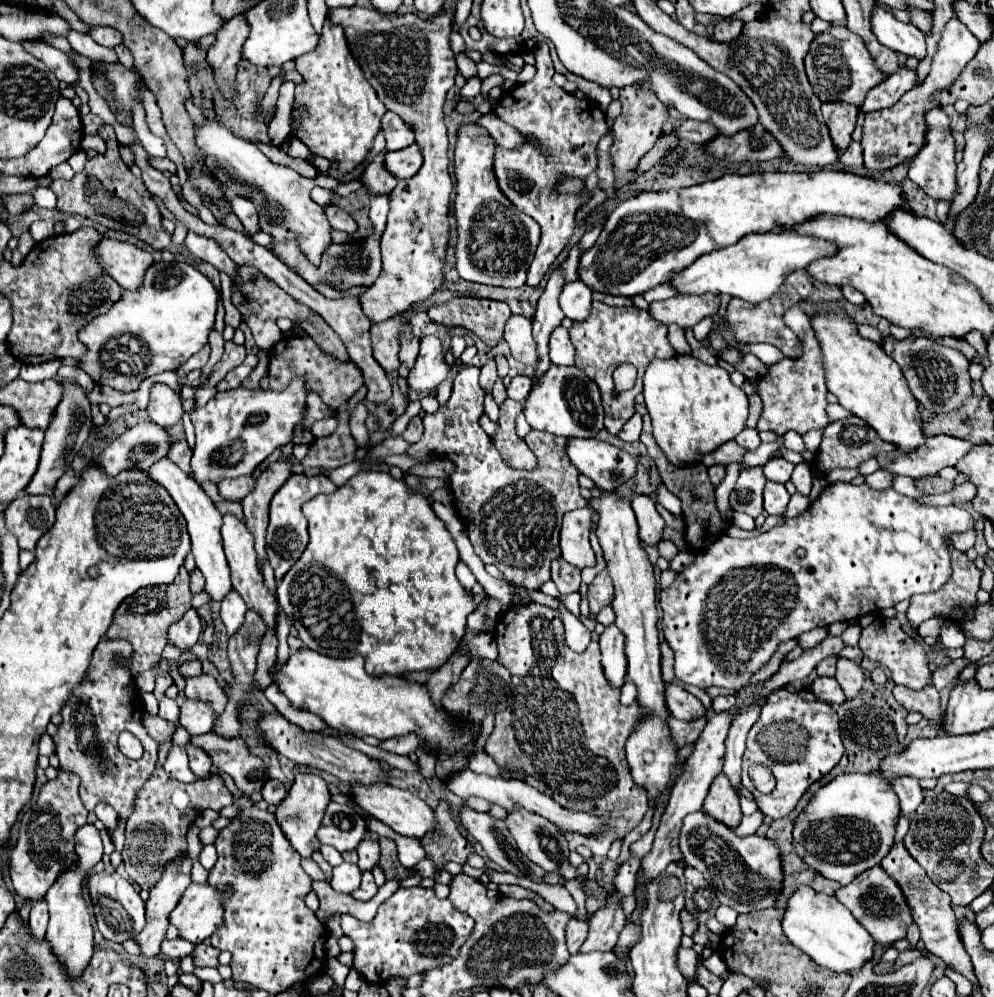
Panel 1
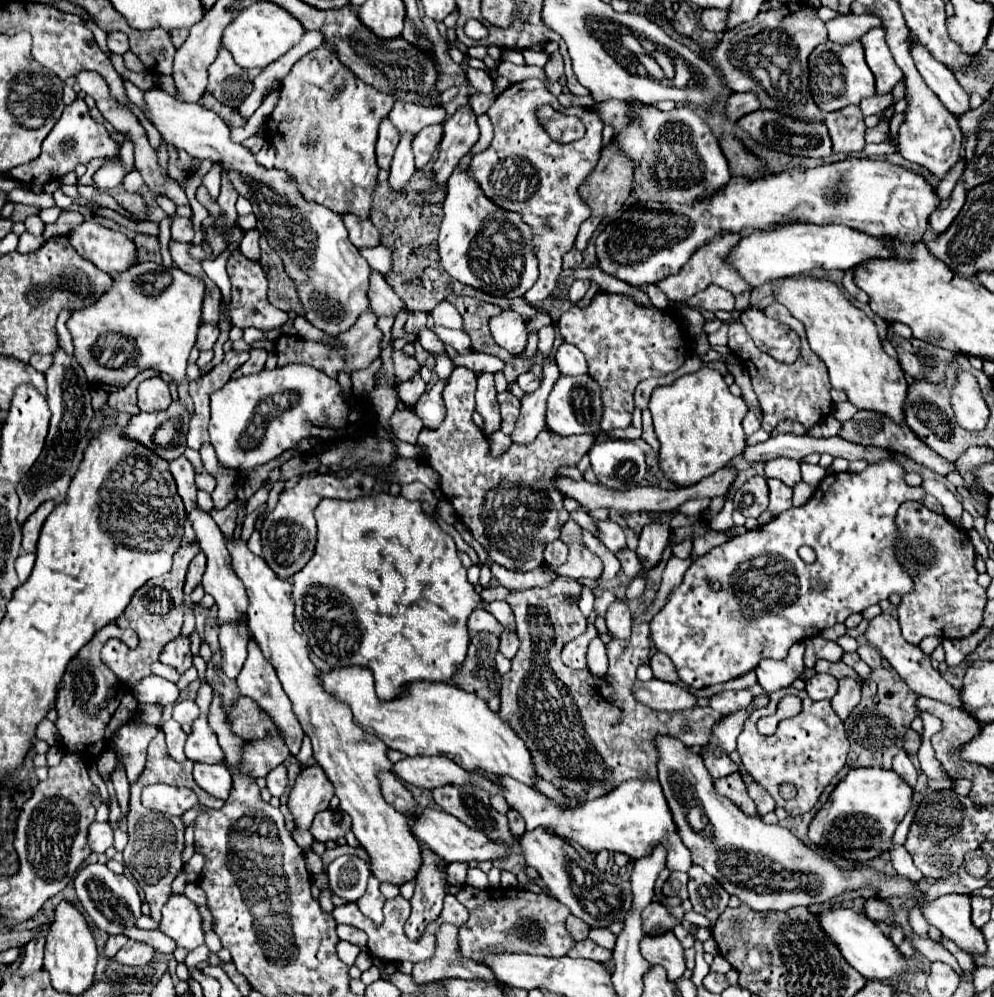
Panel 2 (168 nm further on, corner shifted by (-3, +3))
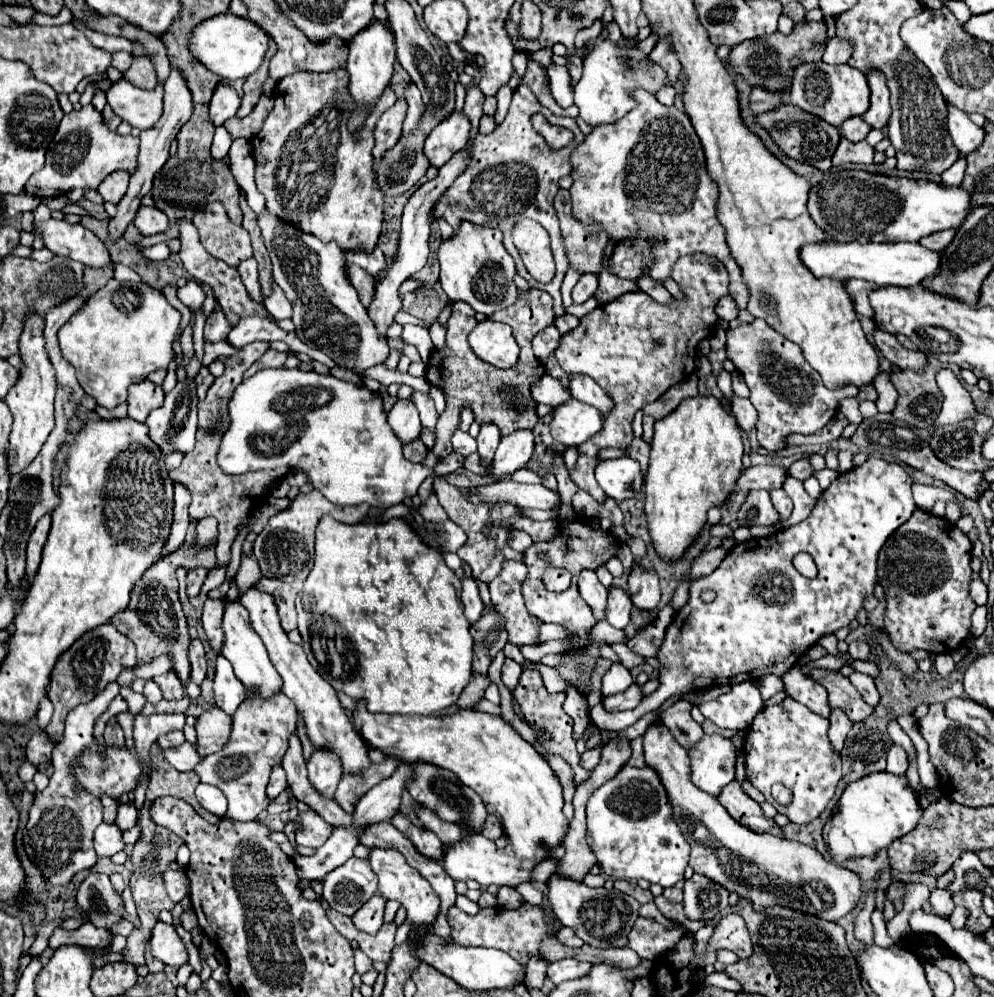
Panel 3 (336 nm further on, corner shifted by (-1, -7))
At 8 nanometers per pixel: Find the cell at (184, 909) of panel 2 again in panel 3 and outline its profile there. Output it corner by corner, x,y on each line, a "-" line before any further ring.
158,922
152,930
150,952
156,960
160,960
162,964
168,964
168,966
182,966
188,960
186,948
184,948
180,936
176,934
174,926
164,924
164,922

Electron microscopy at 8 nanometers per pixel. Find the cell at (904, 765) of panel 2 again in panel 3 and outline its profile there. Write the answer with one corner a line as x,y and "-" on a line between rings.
892,746
890,748
890,752
888,752
888,772
892,772
892,774
904,774
906,772
906,768
908,768
908,756
906,756
906,752
904,752
904,748
900,748
900,746

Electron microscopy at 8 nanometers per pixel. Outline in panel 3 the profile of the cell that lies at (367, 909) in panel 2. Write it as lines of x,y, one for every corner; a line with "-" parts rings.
374,894
354,916
352,922
358,930
368,932
368,934
376,934
382,926
382,914
384,914
384,906
386,900
380,894

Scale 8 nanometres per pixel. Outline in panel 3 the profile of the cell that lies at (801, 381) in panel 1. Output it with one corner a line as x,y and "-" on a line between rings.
754,320
752,324
742,324
734,330
728,330
726,354
750,388
750,402
758,412
756,438
760,446
770,452
782,450
784,438
794,432
818,432
838,412
838,402
842,398
858,394
854,384
828,390
822,384
820,374
802,356
802,350
770,328
764,320

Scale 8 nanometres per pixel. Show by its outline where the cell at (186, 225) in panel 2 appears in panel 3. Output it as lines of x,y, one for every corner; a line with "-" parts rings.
140,206
136,212
136,218
134,218
134,226
142,236
152,236
152,234
164,232
164,228
168,228
168,218
158,208

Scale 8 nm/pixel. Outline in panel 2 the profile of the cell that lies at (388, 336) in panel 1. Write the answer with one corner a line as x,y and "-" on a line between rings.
394,350
392,352
392,362
394,362
394,374
400,378
400,382
412,378
418,370
416,358
408,356
404,350

